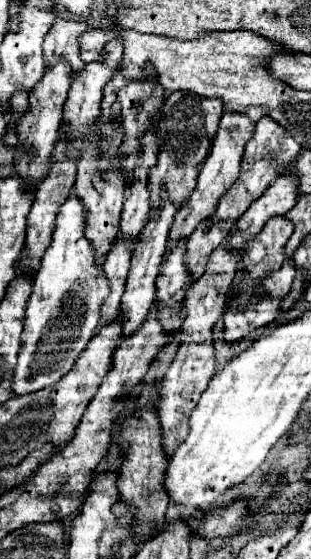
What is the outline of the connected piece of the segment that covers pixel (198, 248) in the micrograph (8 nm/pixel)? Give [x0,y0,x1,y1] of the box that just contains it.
[186,222,232,280]

